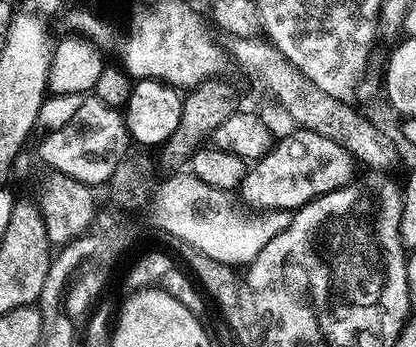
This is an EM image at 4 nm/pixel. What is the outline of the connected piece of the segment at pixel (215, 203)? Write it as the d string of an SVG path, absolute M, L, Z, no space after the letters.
M192 173L176 175L157 186L151 198L148 223L195 251L233 267L249 265L259 251L280 231L291 225L293 214L287 210L269 212L261 223L252 219L240 221L232 211L231 197L225 190L204 183Z

